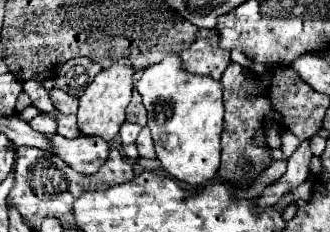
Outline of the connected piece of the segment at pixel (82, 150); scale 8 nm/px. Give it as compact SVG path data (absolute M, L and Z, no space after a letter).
M53 134L49 138L49 144L55 156L59 156L63 162L67 162L73 170L81 174L93 174L109 156L109 144L103 138L79 136L67 140L65 136Z

